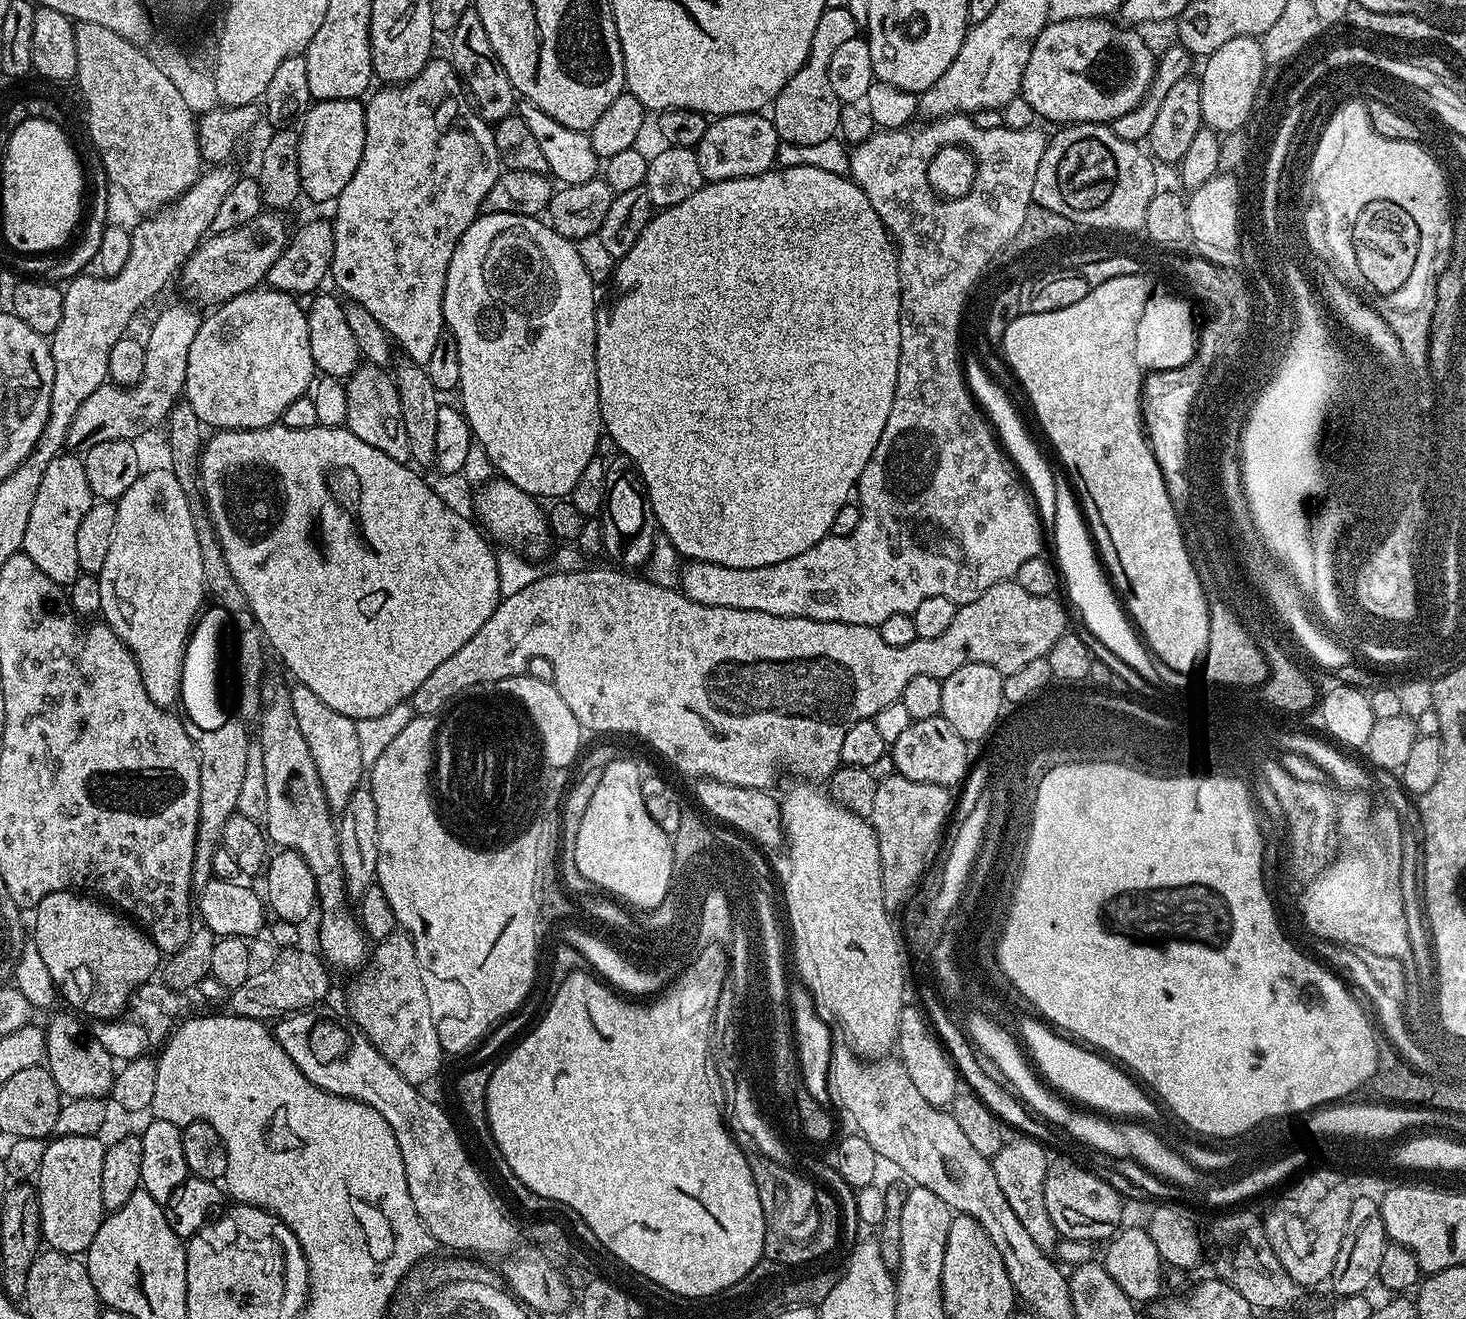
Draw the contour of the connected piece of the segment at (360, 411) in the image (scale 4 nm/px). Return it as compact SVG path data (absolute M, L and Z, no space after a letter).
M361 363L360 367L347 377L346 390L346 425L362 442L390 454L390 458L407 461L410 457L410 438L406 438L406 422L402 422L402 402L398 398L395 379L388 376L378 364Z

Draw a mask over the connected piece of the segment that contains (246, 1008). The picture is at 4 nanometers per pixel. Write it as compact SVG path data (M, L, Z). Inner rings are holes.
M303 948L279 949L268 966L258 972L253 971L242 986L231 991L226 1003L229 1011L235 1016L267 1021L323 1003L330 988L329 969L315 951L312 953Z

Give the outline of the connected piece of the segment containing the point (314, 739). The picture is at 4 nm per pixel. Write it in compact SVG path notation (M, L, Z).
M297 683L295 687L291 689L294 718L298 718L306 746L310 746L310 758L314 758L328 807L333 813L339 814L346 802L350 802L350 794L361 787L360 775L366 772L357 721L351 720L346 714L338 714L338 710L330 710L330 706L326 706L326 702L322 702L322 698L318 698L318 694L314 694L314 690L305 684Z

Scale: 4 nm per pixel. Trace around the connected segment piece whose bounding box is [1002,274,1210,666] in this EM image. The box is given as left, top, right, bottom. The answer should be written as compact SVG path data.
M1112 274L1108 280L1102 281L1092 293L1086 294L1081 301L1076 302L1066 309L1054 310L1050 313L1030 313L1025 316L1010 320L1005 332L1005 342L1002 356L1008 359L1014 375L1020 379L1032 408L1036 411L1036 420L1040 423L1042 431L1048 435L1048 440L1053 444L1055 455L1068 460L1068 468L1072 468L1072 476L1076 476L1076 484L1080 484L1080 492L1084 492L1084 504L1088 504L1088 516L1092 516L1092 528L1096 528L1096 534L1100 536L1100 544L1104 547L1107 561L1111 564L1111 573L1120 580L1120 588L1128 592L1128 602L1132 604L1132 612L1136 612L1136 620L1144 624L1144 632L1148 632L1148 640L1156 644L1160 656L1164 657L1164 664L1178 662L1178 666L1194 666L1194 661L1205 651L1205 642L1208 639L1208 607L1209 601L1204 600L1205 589L1199 582L1195 572L1195 566L1188 555L1188 548L1184 543L1180 530L1179 520L1171 505L1166 482L1162 470L1152 453L1152 447L1148 445L1148 438L1144 435L1142 417L1140 415L1140 397L1142 395L1142 371L1135 360L1135 350L1138 347L1136 340L1136 323L1144 312L1144 303L1150 300L1150 289L1144 281L1143 275L1119 275Z

